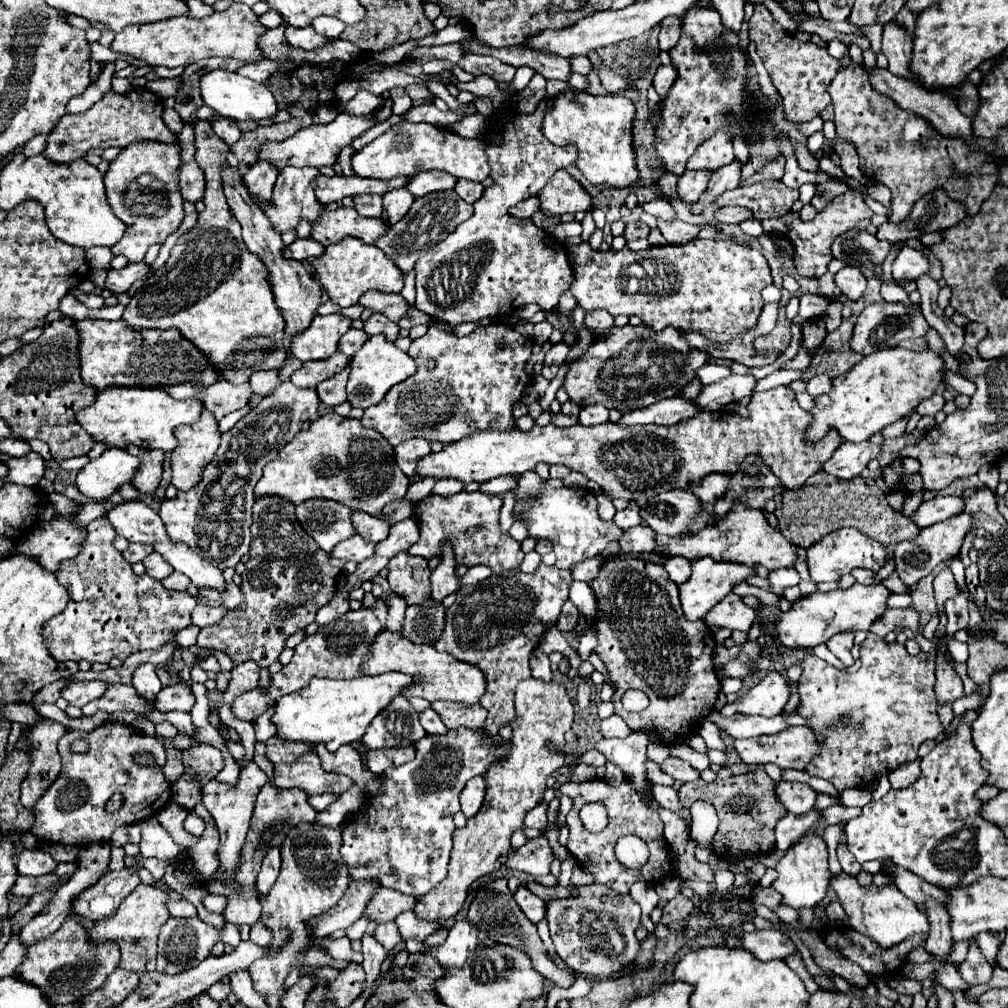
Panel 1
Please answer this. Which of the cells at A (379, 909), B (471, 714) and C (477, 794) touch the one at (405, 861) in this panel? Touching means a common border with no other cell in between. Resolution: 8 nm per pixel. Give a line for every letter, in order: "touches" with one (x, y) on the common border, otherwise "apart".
A: touches (399, 891)
B: touches (466, 727)
C: touches (464, 787)

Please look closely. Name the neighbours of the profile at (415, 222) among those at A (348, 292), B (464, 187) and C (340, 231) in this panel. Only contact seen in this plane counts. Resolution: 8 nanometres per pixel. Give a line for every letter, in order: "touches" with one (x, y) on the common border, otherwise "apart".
A: touches (390, 258)
B: touches (462, 198)
C: touches (382, 235)

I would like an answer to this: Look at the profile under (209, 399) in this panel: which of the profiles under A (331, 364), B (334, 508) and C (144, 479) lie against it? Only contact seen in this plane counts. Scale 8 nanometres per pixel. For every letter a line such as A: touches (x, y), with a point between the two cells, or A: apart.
A: apart
B: apart
C: apart

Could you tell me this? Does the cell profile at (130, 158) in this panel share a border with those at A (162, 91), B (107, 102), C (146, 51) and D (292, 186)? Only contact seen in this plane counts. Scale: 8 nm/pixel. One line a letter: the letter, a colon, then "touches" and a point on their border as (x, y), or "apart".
A: apart
B: touches (150, 140)
C: apart
D: apart

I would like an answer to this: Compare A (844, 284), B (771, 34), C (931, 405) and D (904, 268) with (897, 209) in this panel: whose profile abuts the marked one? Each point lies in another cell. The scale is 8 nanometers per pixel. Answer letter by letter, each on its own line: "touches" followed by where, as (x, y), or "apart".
A: apart
B: touches (831, 84)
C: apart
D: apart

